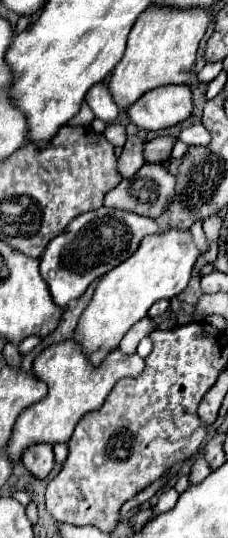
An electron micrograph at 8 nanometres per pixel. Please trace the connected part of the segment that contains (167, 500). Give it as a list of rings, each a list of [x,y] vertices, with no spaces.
[[[172,488],[172,490],[166,490],[162,496],[160,496],[160,500],[158,500],[158,504],[154,506],[154,510],[152,510],[152,518],[156,518],[156,516],[160,516],[162,512],[166,512],[166,510],[172,510],[174,506],[176,506],[176,500],[178,500],[178,492]]]

